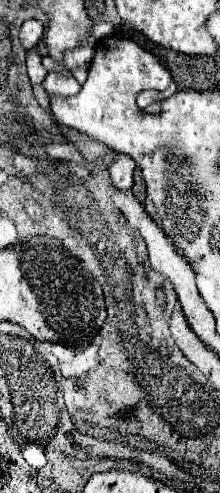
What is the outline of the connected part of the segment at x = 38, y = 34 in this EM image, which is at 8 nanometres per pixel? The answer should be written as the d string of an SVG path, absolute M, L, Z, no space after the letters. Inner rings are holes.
M29 19L23 23L21 27L21 33L19 33L19 39L21 39L21 45L25 51L31 51L43 37L43 25L41 21L35 21L35 19Z

